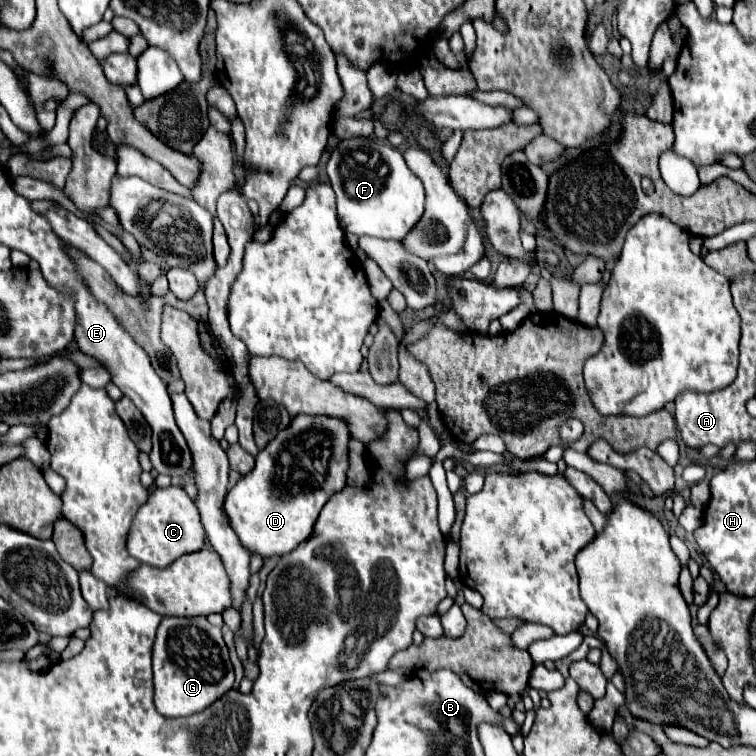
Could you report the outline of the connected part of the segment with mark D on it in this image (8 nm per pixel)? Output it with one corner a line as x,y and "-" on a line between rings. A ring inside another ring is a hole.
298,414
288,428
278,432
278,436
258,452
254,470
242,476
240,482
236,482
236,486
228,492
224,504
232,530
240,536
242,544
250,552
258,552
262,558
282,556
292,552
300,542
304,542
312,534
314,522
326,500
346,486
348,442
350,432
348,424
342,418

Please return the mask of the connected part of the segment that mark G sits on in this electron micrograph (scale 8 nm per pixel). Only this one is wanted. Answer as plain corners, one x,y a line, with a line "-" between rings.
206,616
164,618
158,626
152,648
154,670
154,704
166,718
192,716
214,704
234,686
234,668
220,628
212,626

